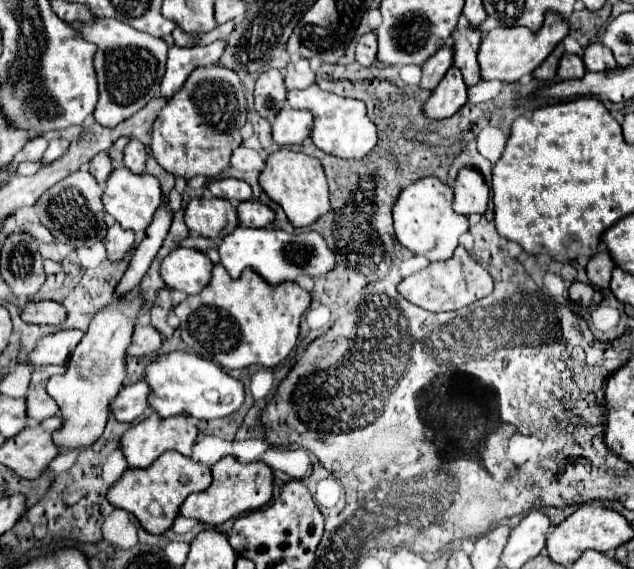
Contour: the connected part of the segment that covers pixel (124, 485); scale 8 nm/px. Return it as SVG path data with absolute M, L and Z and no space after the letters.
M164 453L148 469L136 469L136 473L128 469L116 481L116 485L110 487L108 501L114 507L130 511L140 521L144 531L148 531L150 535L162 535L172 527L186 497L190 493L208 489L210 483L212 473L208 465L194 463L190 457L180 457L178 453Z

